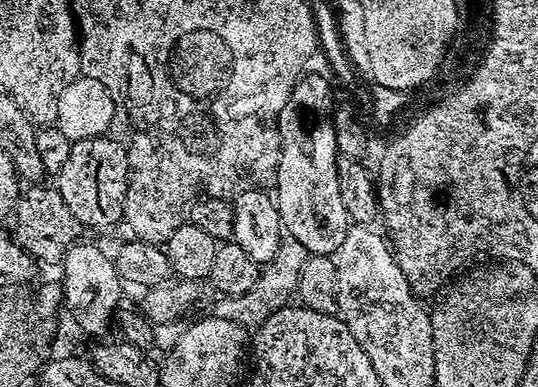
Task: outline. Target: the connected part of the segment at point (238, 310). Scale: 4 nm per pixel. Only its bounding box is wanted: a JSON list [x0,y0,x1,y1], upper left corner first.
[209,235,309,330]

